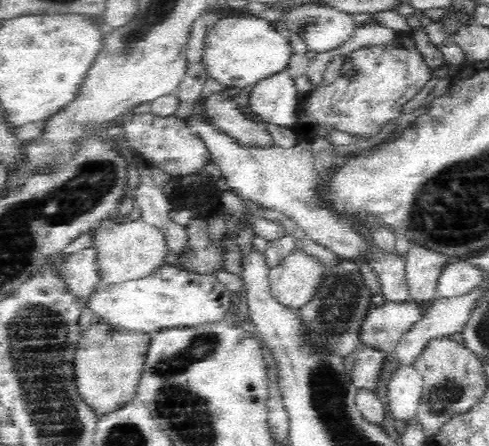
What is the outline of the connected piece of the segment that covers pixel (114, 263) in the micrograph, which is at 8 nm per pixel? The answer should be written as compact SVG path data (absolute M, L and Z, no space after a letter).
M114 216L94 225L90 231L90 248L97 254L99 287L113 287L129 280L145 278L161 265L168 254L164 233L153 224L139 218L122 222Z

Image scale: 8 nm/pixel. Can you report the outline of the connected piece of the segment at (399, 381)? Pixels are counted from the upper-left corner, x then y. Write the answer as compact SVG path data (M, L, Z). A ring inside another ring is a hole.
M399 364L388 382L386 402L393 413L392 418L403 420L414 417L423 392L423 376L414 364Z

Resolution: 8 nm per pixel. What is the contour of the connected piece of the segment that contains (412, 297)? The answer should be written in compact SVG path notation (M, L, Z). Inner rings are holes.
M410 243L404 261L407 300L424 306L429 305L437 298L436 285L448 257L419 244Z

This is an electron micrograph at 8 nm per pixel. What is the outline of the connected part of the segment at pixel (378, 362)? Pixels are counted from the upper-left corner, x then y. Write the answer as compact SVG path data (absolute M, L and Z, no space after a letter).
M363 345L355 354L355 363L350 370L352 384L357 389L376 390L387 354Z

